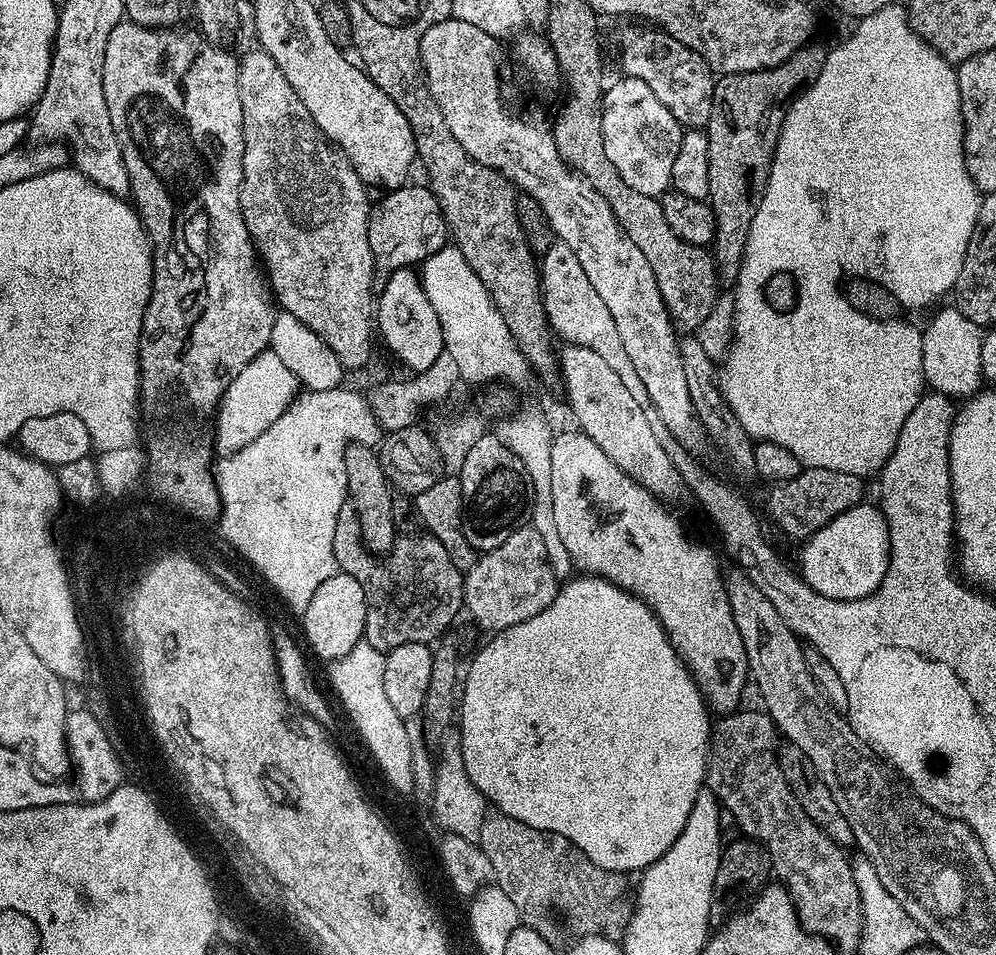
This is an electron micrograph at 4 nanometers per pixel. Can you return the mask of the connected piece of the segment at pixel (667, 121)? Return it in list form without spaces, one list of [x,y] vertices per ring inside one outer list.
[[[625,75],[621,79],[604,93],[602,142],[606,146],[606,155],[633,190],[638,190],[638,194],[659,198],[672,183],[674,158],[678,154],[682,125],[642,78]]]

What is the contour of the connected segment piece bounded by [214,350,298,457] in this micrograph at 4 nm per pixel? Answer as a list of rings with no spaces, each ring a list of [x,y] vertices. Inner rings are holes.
[[[271,350],[258,354],[254,362],[230,382],[227,392],[220,399],[214,417],[214,448],[221,457],[242,450],[242,446],[250,446],[258,434],[262,434],[292,404],[298,395],[298,381],[289,367]]]

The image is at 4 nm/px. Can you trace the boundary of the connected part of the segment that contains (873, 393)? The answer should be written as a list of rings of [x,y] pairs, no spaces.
[[[735,294],[736,309],[733,314],[733,328],[731,344],[728,353],[722,360],[722,367],[718,372],[718,383],[720,392],[726,398],[730,410],[734,410],[734,418],[742,422],[746,434],[753,441],[766,444],[777,444],[786,446],[794,458],[804,468],[825,468],[826,470],[842,470],[846,474],[854,474],[861,478],[875,477],[883,468],[885,462],[890,458],[898,438],[902,434],[902,422],[910,418],[910,410],[918,406],[920,397],[926,391],[924,383],[924,371],[922,370],[922,338],[923,331],[912,324],[903,324],[903,319],[894,320],[871,320],[869,316],[863,316],[858,310],[853,310],[852,316],[858,322],[808,322],[814,314],[806,314],[808,302],[804,300],[804,306],[794,305],[788,312],[775,312],[768,305],[768,297],[758,296],[760,302],[746,302],[742,294]]]

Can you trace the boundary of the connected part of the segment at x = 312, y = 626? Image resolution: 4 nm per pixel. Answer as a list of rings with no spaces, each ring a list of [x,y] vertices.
[[[339,570],[326,578],[326,582],[314,590],[314,598],[310,598],[310,606],[306,606],[302,620],[303,639],[319,659],[331,662],[350,654],[350,650],[364,640],[366,626],[366,594],[362,586],[358,586],[358,578]]]

